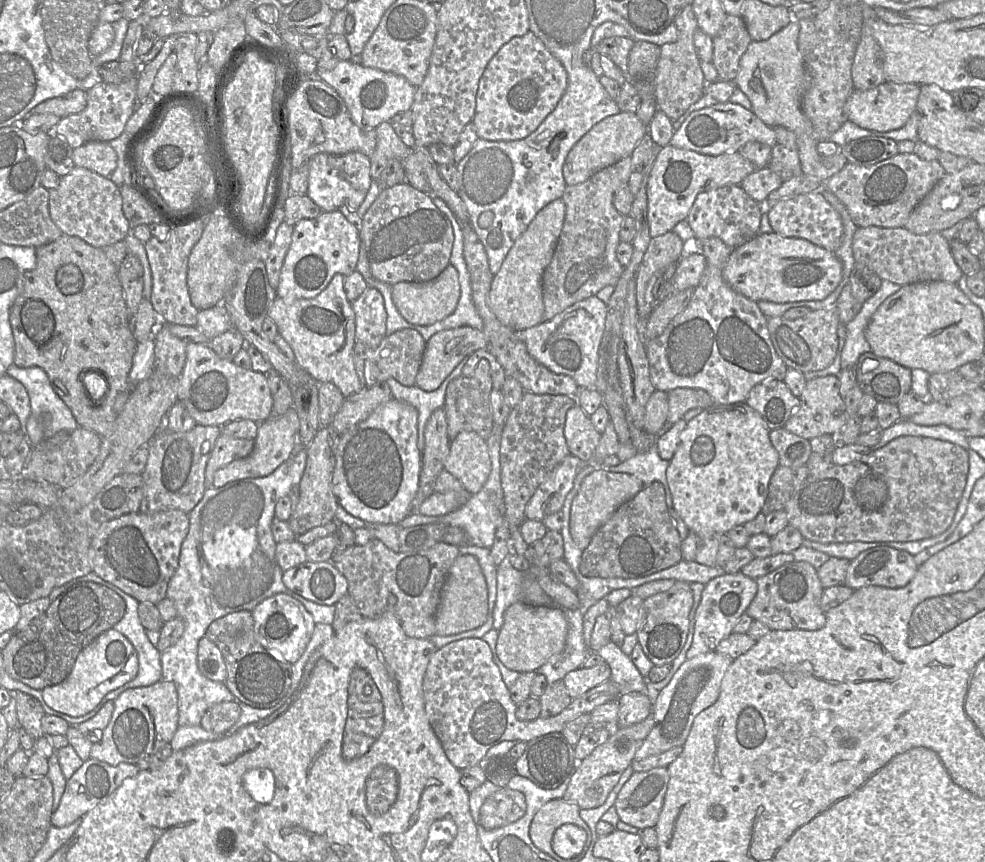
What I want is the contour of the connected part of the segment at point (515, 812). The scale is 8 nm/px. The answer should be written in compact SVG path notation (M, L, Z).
M502 787L483 802L479 823L486 830L506 826L523 817L526 807L525 796L522 792Z

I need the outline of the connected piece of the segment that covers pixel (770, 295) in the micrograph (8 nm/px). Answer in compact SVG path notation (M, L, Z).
M777 233L758 234L732 250L723 278L749 300L788 303L818 301L829 296L842 281L843 267L833 252L800 239Z

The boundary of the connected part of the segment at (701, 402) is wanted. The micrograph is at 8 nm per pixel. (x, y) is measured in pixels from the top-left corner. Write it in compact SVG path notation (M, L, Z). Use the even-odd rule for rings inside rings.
M676 388L668 392L668 422L674 425L694 408L710 408L715 405L712 397L702 389Z

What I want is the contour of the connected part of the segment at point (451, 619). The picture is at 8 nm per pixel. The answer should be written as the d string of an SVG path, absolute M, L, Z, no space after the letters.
M459 555L451 565L441 589L435 617L435 634L447 636L475 629L482 625L488 613L488 589L477 558Z

